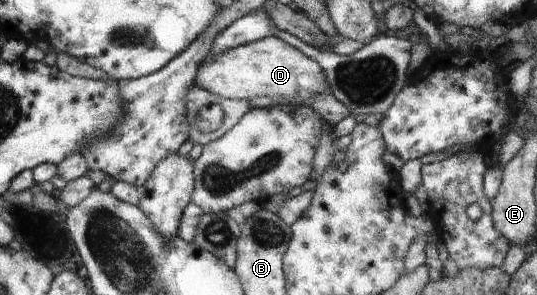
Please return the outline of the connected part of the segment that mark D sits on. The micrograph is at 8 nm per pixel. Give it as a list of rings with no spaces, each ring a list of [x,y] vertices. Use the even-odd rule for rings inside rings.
[[[274,35],[241,45],[237,49],[223,51],[219,55],[211,55],[209,61],[200,64],[194,83],[216,96],[237,100],[251,100],[261,96],[278,99],[299,97],[305,100],[329,92],[329,83],[323,69],[305,53]]]

